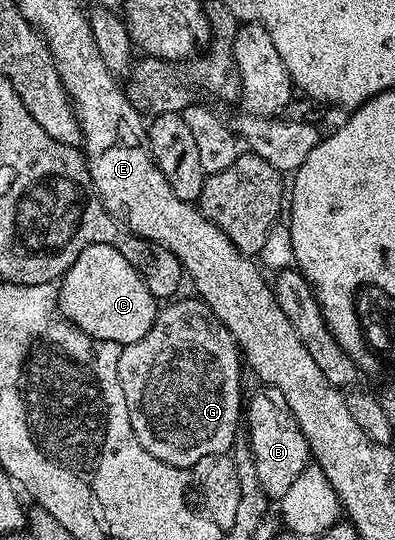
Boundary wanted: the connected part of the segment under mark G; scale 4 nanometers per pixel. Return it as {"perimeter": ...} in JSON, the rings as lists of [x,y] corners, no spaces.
{"perimeter":[[[199,299],[180,300],[165,304],[168,306],[157,312],[150,331],[146,331],[138,343],[121,348],[118,379],[122,383],[122,395],[126,395],[130,427],[134,427],[138,443],[142,443],[154,459],[162,459],[162,463],[188,471],[198,459],[206,459],[206,455],[228,453],[237,440],[236,428],[242,425],[242,354],[230,331],[213,315],[208,305]]]}

